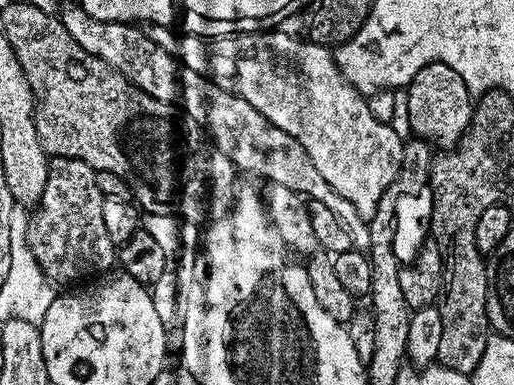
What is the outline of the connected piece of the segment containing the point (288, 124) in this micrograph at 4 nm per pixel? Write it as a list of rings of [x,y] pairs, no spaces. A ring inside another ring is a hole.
[[[170,26],[146,28],[146,35],[161,49],[174,55],[184,67],[193,69],[197,74],[204,75],[206,79],[212,79],[221,89],[229,93],[239,95],[253,109],[257,109],[277,129],[289,133],[309,153],[309,161],[317,165],[321,177],[329,181],[331,188],[361,217],[370,221],[377,213],[377,205],[389,189],[389,185],[399,175],[399,169],[403,166],[404,136],[399,136],[394,131],[392,124],[382,123],[370,112],[368,100],[340,73],[335,63],[332,52],[320,44],[308,41],[306,38],[294,39],[283,31],[253,31],[250,33],[228,33],[226,35],[211,35],[200,37],[195,35],[174,35]],[[287,83],[295,83],[287,91]]]

